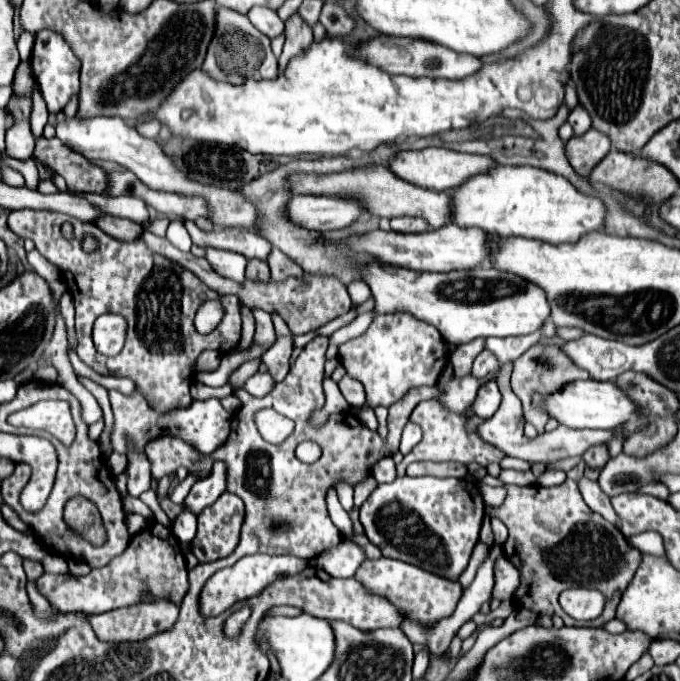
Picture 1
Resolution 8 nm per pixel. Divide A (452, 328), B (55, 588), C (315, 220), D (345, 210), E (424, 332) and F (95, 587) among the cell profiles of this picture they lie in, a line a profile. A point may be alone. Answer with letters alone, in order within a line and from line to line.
A
B F
C D
E

